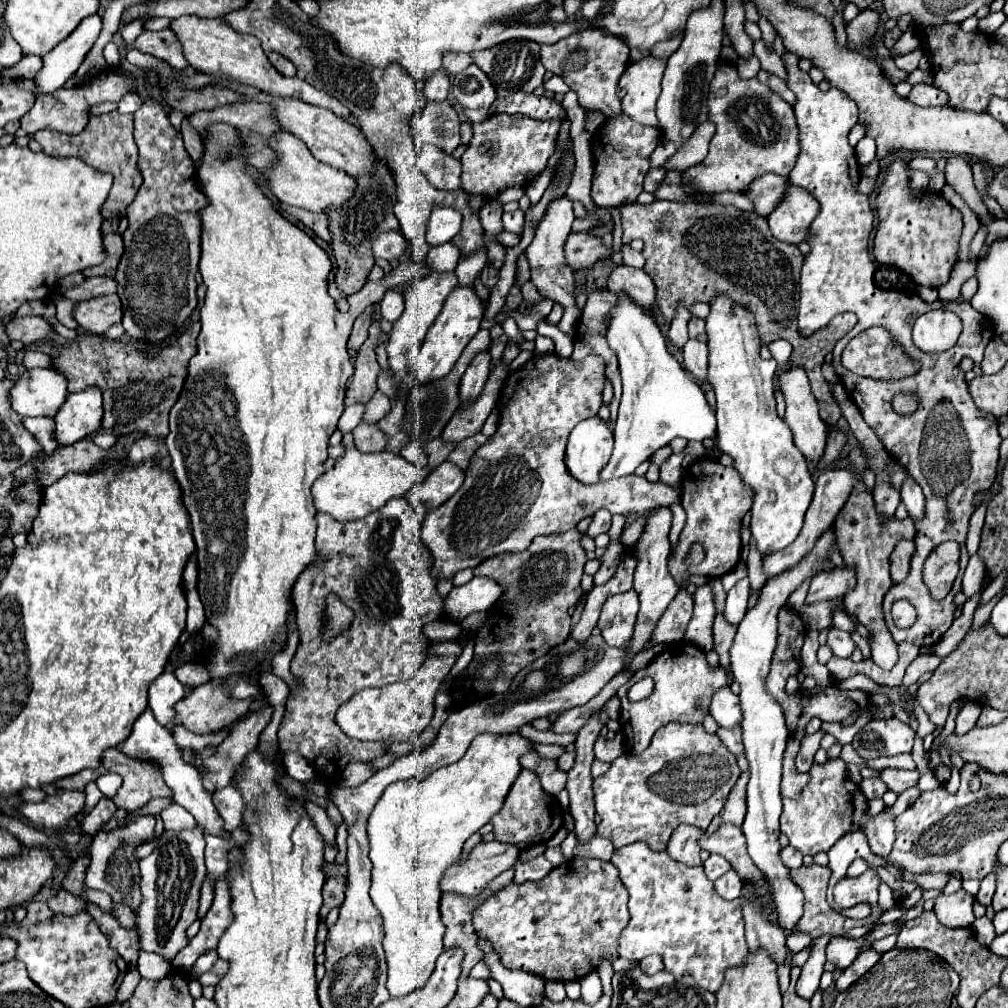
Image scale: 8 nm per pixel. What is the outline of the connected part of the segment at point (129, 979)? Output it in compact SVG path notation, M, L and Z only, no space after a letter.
M137 968L129 970L125 974L119 991L117 992L116 1002L122 1004L123 1002L127 1001L127 999L129 999L129 997L131 997L131 995L133 994L133 991L138 985L141 978L142 977Z

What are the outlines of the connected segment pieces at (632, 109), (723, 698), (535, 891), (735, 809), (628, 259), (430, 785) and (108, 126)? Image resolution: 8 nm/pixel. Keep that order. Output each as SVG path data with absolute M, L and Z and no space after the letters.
M645 57L643 61L637 61L637 63L631 63L625 73L621 75L619 79L619 87L625 89L625 97L621 99L621 107L623 107L623 113L629 115L631 119L643 123L643 125L655 125L657 127L657 121L655 121L655 101L659 97L659 89L661 89L661 75L663 75L663 61L657 61L653 57Z
M723 687L723 689L719 689L719 693L715 693L709 713L717 721L719 727L727 727L727 729L741 725L741 721L743 721L739 697L729 687Z
M571 859L567 861L565 865L559 865L555 867L543 881L527 881L527 883L511 883L507 887L503 887L495 897L489 897L481 907L475 909L473 913L473 925L477 929L477 933L481 937L487 937L493 945L495 945L495 951L501 955L501 961L507 969L521 969L521 971L527 971L527 973L533 973L533 975L539 975L543 977L545 981L579 981L583 979L585 975L597 971L597 967L603 963L603 961L615 961L619 959L619 937L623 933L623 929L627 927L631 915L627 911L627 889L625 885L621 883L619 879L619 871L615 869L615 865L611 861L601 861L601 859Z
M749 771L741 773L739 781L735 783L735 787L731 789L727 801L725 801L725 807L721 809L721 813L717 815L717 823L723 825L723 823L731 823L731 825L737 825L741 827L743 823L743 817L745 817L745 805L743 805L743 797L745 797L745 785L749 781L747 777Z
M627 243L621 245L621 253L623 253L623 261L631 267L643 267L643 255L635 249L631 249Z
M481 733L471 741L465 757L461 757L459 763L441 767L423 781L391 783L383 791L377 805L373 807L367 827L369 843L371 843L369 859L373 861L371 897L385 921L383 949L387 955L387 967L389 967L387 991L391 993L391 997L409 995L415 989L421 989L431 977L435 969L435 961L443 951L441 937L445 933L445 925L441 923L441 915L439 915L439 897L441 897L439 881L443 873L453 863L459 861L465 841L473 833L477 833L485 823L489 823L495 813L499 813L511 785L521 773L519 759L531 753L533 747L535 747L533 741L523 737L521 733L507 733L507 735Z
M111 111L107 115L97 115L89 119L87 129L83 133L75 135L65 135L65 133L55 133L55 131L39 131L33 135L33 139L43 147L43 153L51 157L79 157L87 165L99 169L99 171L109 171L113 175L113 187L103 203L103 217L125 217L127 207L133 203L139 187L141 187L141 177L135 171L135 139L133 139L133 115L121 115L119 111Z

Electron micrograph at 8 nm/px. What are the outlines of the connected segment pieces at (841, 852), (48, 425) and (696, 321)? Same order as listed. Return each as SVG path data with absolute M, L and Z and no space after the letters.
M849 831L845 833L831 849L829 849L829 867L833 871L831 875L831 883L837 883L839 879L845 877L845 871L849 867L849 863L857 857L867 859L873 867L881 867L885 865L885 861L881 857L873 854L868 845L867 839L863 833L859 831Z
M37 417L37 419L23 419L25 429L37 439L37 443L43 449L43 457L51 455L57 449L57 443L51 439L51 431L55 429L53 419L47 417Z
M691 317L689 319L689 339L699 339L707 343L707 333L705 333L705 319Z

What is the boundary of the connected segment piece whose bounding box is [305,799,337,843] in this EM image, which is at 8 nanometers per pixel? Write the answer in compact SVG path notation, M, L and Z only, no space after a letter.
M305 799L305 805L307 805L305 811L307 811L307 815L311 817L315 829L323 835L323 839L325 839L327 843L333 843L333 841L335 841L335 831L337 831L337 827L329 821L327 813L325 813L317 803L313 803L311 799Z

